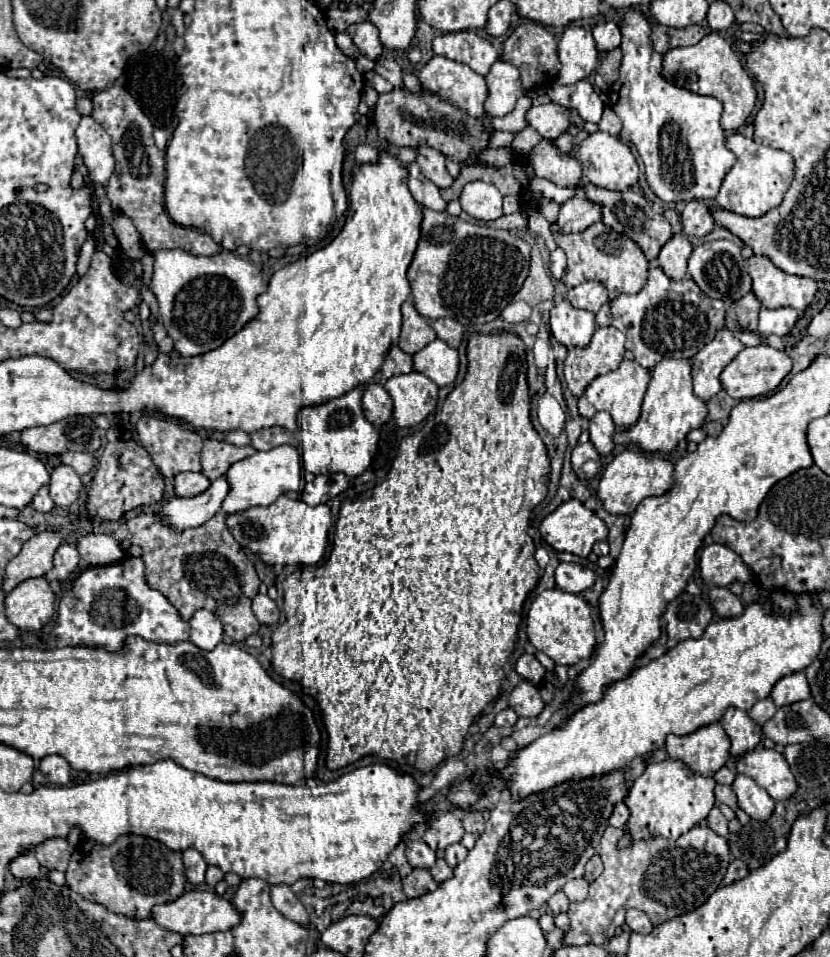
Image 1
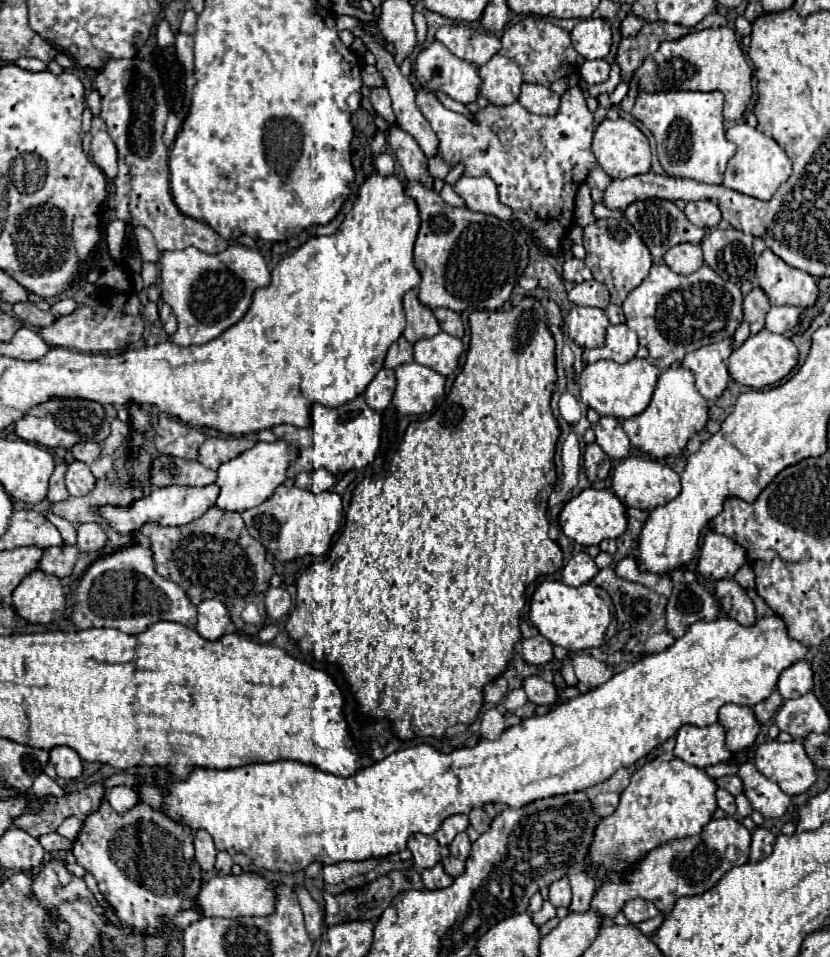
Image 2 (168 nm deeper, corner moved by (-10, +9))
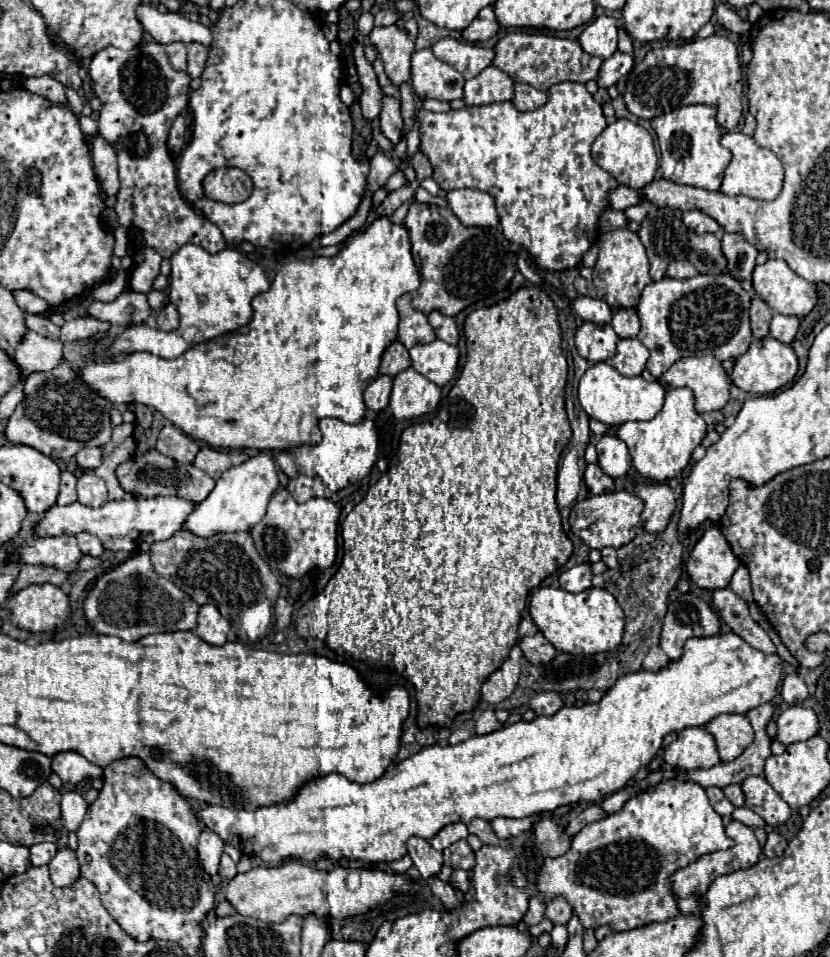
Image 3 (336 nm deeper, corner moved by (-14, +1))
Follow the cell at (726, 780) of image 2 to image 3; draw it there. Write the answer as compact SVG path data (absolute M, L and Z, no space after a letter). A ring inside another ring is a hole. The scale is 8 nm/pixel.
M730 784L724 788L724 794L726 798L734 804L734 806L744 806L744 792L742 792L742 786L740 784Z

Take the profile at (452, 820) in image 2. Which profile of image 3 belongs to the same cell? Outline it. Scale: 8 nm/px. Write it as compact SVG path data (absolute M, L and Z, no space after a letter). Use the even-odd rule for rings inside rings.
M458 822L458 824L448 824L446 828L442 828L442 830L430 840L430 844L432 844L436 850L442 852L442 850L446 850L450 844L454 844L454 842L458 842L458 840L464 840L466 836L468 836L466 824L462 824L462 822Z

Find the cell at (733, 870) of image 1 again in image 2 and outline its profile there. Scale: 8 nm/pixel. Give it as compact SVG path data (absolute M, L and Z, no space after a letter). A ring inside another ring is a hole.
M758 828L754 834L752 834L752 846L750 846L750 862L758 862L758 860L764 860L766 856L772 854L772 848L774 848L774 842L776 842L776 836L766 830L766 828Z

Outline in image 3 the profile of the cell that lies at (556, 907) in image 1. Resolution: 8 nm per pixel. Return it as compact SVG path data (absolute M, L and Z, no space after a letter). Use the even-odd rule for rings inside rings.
M556 896L546 908L546 918L550 918L554 924L566 924L570 916L572 916L572 908L562 896Z

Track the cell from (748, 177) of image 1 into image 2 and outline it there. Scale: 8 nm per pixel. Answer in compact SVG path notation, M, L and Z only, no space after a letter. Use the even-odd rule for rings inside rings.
M746 122L730 126L726 130L726 138L730 142L734 142L738 150L732 156L732 160L728 162L722 184L726 188L732 188L732 190L742 192L746 196L754 196L754 198L760 198L760 200L770 200L772 194L778 190L778 186L782 182L786 182L788 176L792 174L792 164L790 164L790 158L786 156L786 152L776 144L776 140L764 136L762 132L748 126Z

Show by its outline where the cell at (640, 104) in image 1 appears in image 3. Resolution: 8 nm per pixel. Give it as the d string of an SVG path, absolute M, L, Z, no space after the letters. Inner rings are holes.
M706 104L682 106L652 120L652 128L660 146L660 168L666 180L686 186L698 186L704 190L720 190L724 170L732 160L732 154L720 144L722 130L716 122L716 108Z

